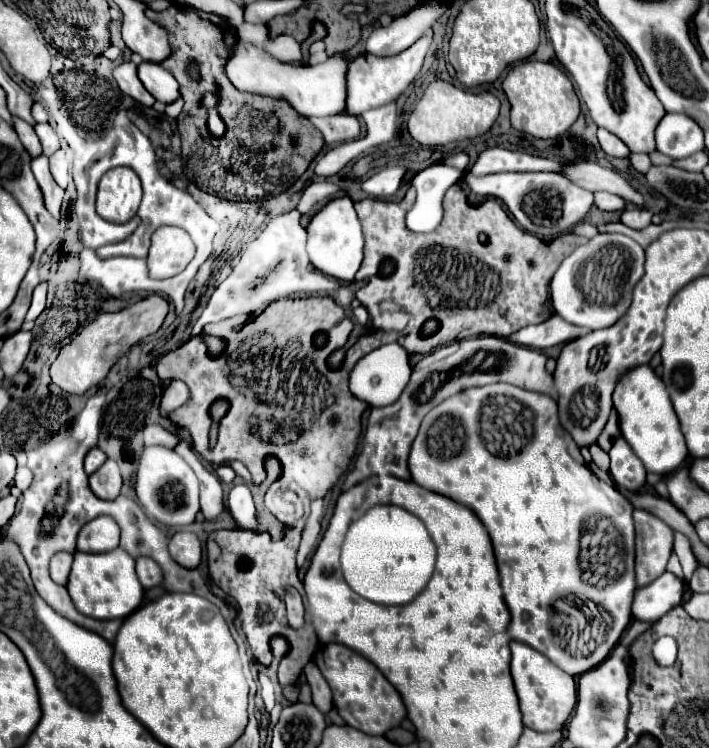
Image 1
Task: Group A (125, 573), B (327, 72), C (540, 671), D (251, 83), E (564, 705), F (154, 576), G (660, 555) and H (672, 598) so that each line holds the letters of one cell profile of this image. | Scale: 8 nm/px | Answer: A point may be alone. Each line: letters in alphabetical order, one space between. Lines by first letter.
A
B D
C E
F
G
H

